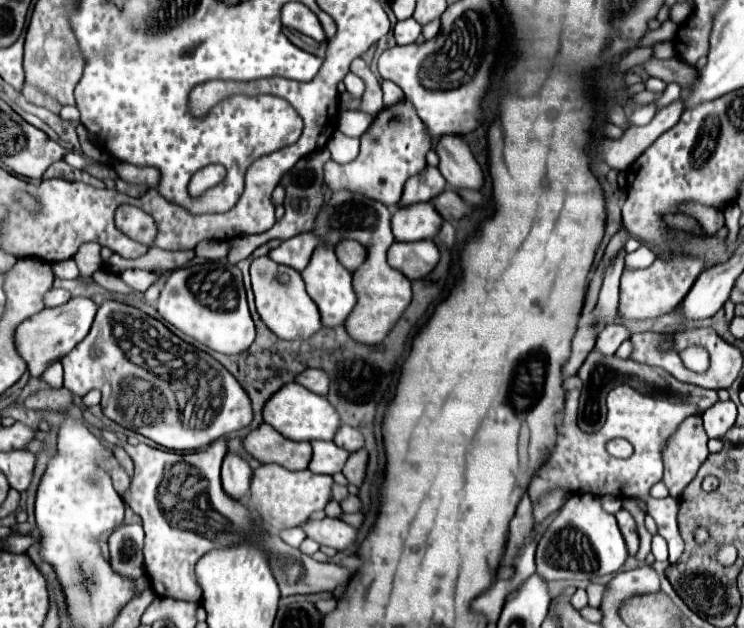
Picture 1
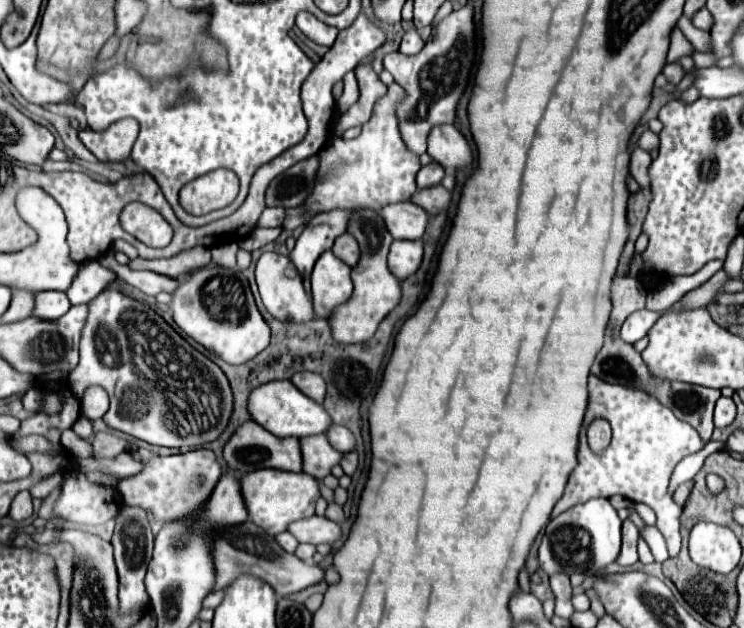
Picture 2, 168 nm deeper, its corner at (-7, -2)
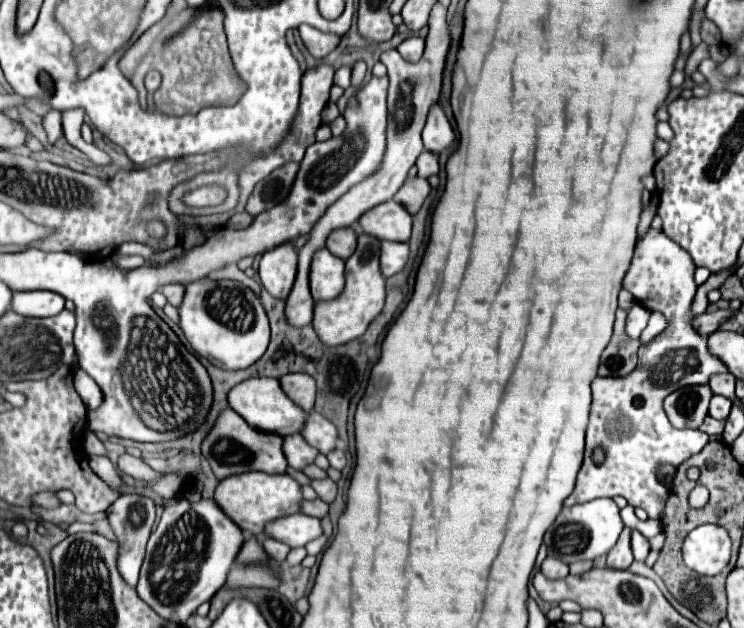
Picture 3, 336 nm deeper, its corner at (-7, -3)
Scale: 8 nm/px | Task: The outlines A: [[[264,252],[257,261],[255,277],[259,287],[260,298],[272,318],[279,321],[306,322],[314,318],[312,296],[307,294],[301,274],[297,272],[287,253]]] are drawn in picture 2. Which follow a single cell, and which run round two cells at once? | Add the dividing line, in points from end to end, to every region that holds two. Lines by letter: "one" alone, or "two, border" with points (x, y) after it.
A: one

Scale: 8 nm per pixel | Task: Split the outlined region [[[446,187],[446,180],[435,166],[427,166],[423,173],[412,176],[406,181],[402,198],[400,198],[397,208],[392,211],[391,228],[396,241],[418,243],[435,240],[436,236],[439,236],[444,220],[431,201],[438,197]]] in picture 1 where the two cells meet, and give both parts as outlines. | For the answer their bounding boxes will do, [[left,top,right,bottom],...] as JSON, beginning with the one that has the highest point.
[[398,166,447,207],[391,202,443,243]]

